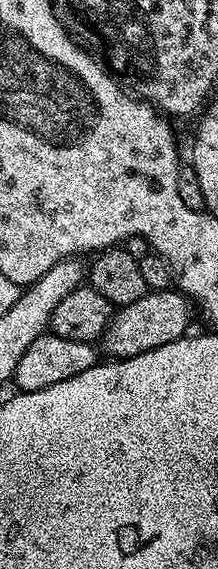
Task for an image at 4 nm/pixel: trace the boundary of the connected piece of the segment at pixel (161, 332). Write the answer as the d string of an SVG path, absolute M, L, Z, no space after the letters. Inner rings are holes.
M165 290L162 292L153 292L153 291L148 291L145 296L142 298L138 298L138 302L130 302L129 304L123 305L113 315L112 320L108 324L108 329L104 331L103 337L102 337L102 348L104 344L104 348L106 351L108 351L107 355L109 357L115 358L117 360L125 360L126 358L130 358L131 356L137 356L138 354L146 354L146 350L158 350L158 346L166 346L166 342L174 342L176 339L178 339L180 336L185 335L189 331L188 328L188 323L191 322L193 316L194 320L194 308L193 305L190 303L189 299L187 296L184 295L183 292L179 290Z

